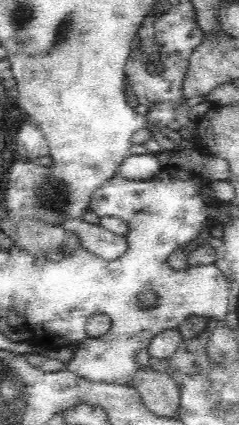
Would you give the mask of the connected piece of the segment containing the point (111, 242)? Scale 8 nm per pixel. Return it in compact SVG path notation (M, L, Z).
M66 220L64 228L68 232L74 232L84 250L100 256L102 260L118 260L128 252L128 238L108 232L98 224L90 224L84 220Z

